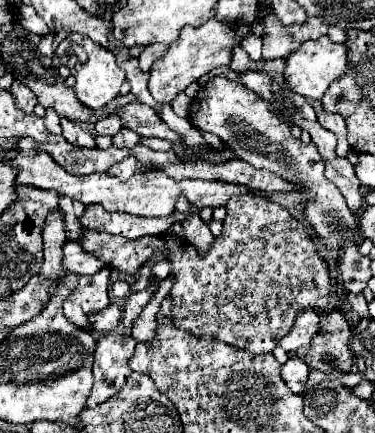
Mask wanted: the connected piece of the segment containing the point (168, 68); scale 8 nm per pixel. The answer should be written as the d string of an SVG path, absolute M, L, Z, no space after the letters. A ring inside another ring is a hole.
M212 17L200 27L184 27L180 31L178 41L174 41L168 53L152 65L148 89L152 97L160 103L170 103L180 91L184 91L190 83L198 81L202 75L212 71L214 67L228 65L232 59L232 47L238 47L242 39L250 33L248 23L240 23L240 27L228 27L228 23Z

